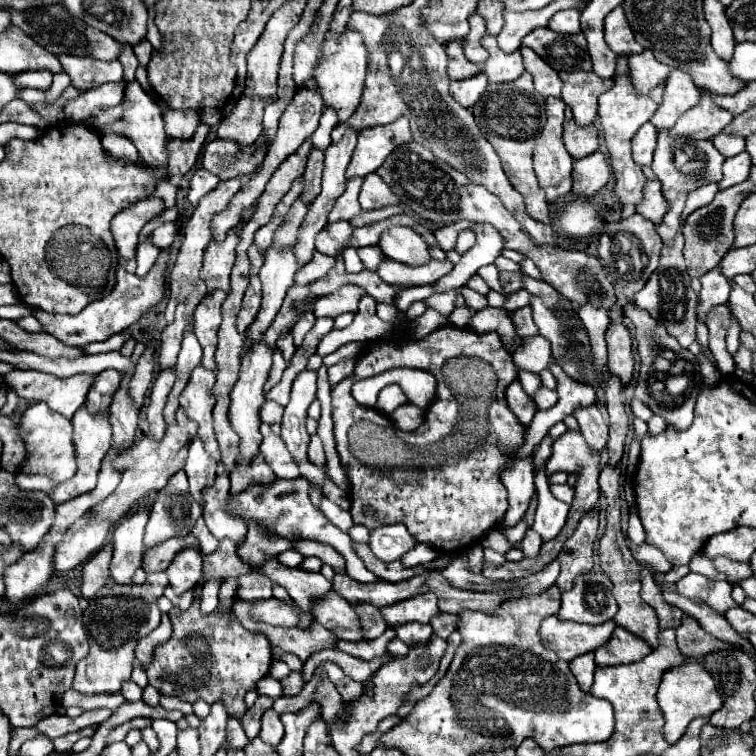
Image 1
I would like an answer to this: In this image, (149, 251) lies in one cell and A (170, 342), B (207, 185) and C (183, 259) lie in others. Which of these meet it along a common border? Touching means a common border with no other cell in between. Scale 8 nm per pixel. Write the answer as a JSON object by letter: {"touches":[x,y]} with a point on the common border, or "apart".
{"A":"apart","B":"apart","C":"apart"}

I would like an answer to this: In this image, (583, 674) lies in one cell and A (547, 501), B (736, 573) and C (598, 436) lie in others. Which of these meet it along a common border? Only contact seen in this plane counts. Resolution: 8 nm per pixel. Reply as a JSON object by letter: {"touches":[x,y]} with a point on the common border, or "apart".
{"A":"apart","B":"apart","C":"apart"}

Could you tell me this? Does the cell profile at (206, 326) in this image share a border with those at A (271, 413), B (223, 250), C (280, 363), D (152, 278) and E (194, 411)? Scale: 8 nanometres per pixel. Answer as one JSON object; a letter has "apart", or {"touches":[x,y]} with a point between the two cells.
{"A":"apart","B":{"touches":[217,291]},"C":"apart","D":"apart","E":{"touches":[207,368]}}

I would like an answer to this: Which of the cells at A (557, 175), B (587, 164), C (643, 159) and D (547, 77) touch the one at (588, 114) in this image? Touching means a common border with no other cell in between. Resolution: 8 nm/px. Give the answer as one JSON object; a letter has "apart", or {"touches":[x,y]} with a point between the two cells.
{"A":{"touches":[564,102]},"B":"apart","C":"apart","D":{"touches":[562,84]}}

